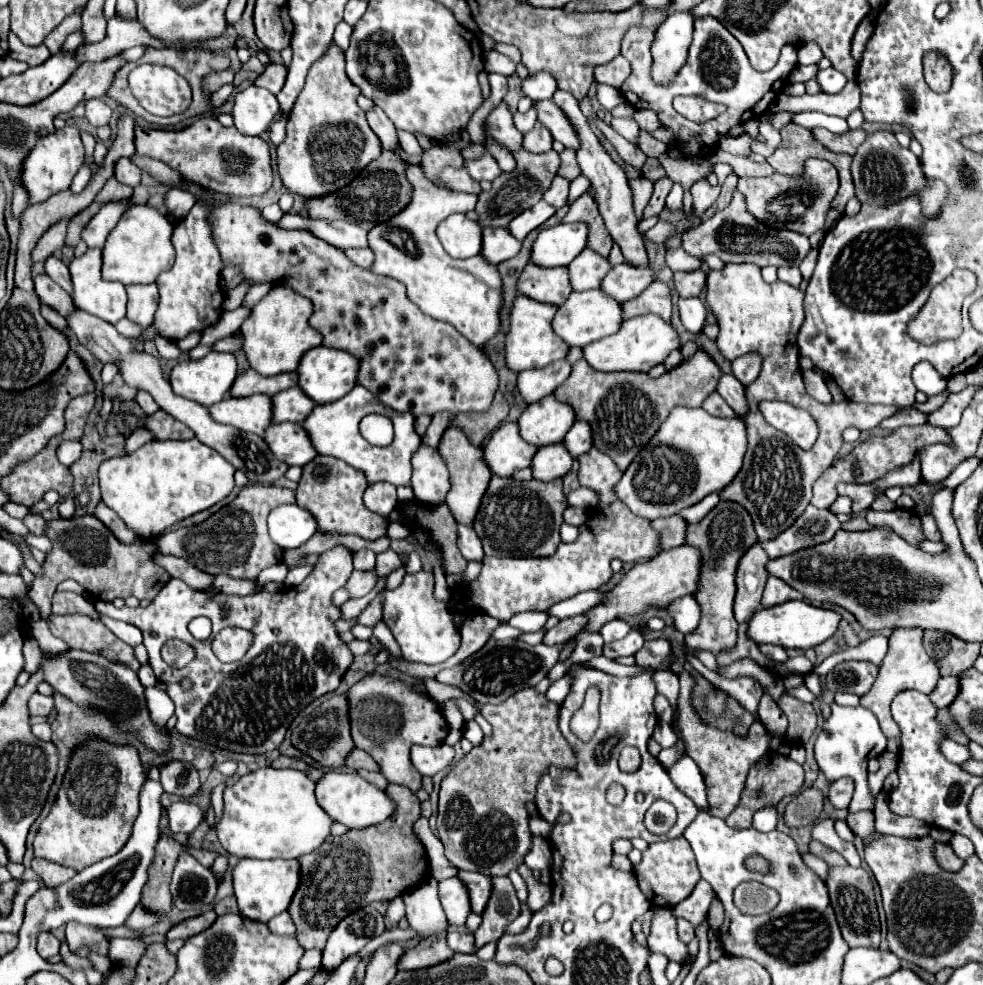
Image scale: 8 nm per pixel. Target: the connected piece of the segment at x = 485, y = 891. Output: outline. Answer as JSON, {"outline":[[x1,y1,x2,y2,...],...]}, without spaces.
{"outline":[[458,872,458,876,464,876,464,884,468,884,468,894,472,896,472,912,482,914,492,894,492,878,480,872]]}

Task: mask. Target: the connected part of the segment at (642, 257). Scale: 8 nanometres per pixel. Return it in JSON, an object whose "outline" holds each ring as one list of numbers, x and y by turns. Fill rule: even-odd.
{"outline":[[556,90,556,96,552,100,570,116,572,124,576,124,576,130,580,132,582,146,576,152,577,162,582,168,582,174,590,180,590,190,594,192,594,200,598,202,598,208,600,208,600,214,604,218,604,224,606,224,608,232,612,234,614,242,620,246,626,262,648,264,644,240,642,240,642,234,638,232,638,218,636,218,634,206,632,206,632,190,628,186,628,178,626,178,624,170,610,158,606,148,600,143,596,134,592,132,589,123,586,122,586,118,582,116,582,112,578,108,578,100,572,94,568,94,564,90]]}

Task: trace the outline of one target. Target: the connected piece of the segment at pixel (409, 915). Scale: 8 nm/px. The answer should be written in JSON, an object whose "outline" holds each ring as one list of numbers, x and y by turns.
{"outline":[[428,878,416,884,416,890,408,890,402,896,406,904,406,918,409,926,422,932,422,938,428,938,440,930,446,930,446,916,438,898,436,878]]}

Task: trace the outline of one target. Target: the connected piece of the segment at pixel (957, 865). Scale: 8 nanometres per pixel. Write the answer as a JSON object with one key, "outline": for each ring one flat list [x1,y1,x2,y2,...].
{"outline":[[936,844,936,860,944,870,958,872,964,866,964,860,960,860,950,844]]}

